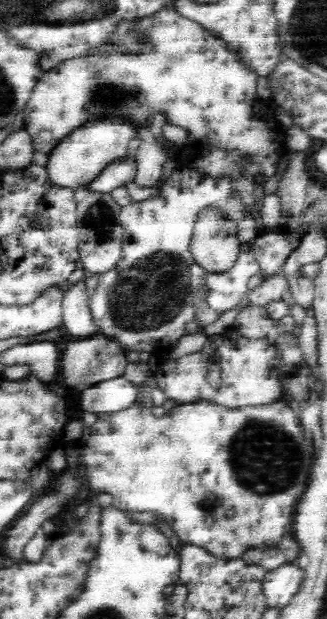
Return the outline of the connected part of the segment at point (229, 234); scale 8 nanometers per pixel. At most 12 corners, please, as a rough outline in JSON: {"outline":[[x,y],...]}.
{"outline":[[216,207],[200,211],[189,243],[210,274],[232,273],[237,224]]}

